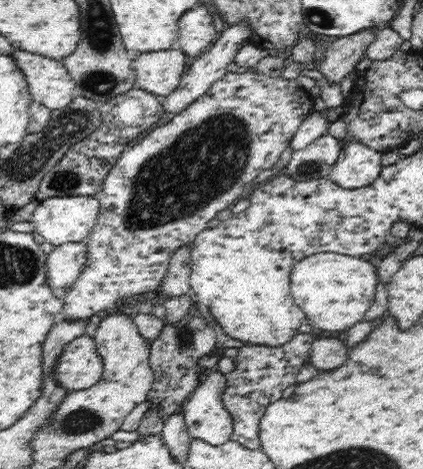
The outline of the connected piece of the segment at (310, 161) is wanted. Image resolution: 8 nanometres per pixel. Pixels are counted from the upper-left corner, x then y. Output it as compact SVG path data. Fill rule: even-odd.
M324 134L302 150L295 150L292 160L281 170L298 182L328 178L341 153L340 140Z

